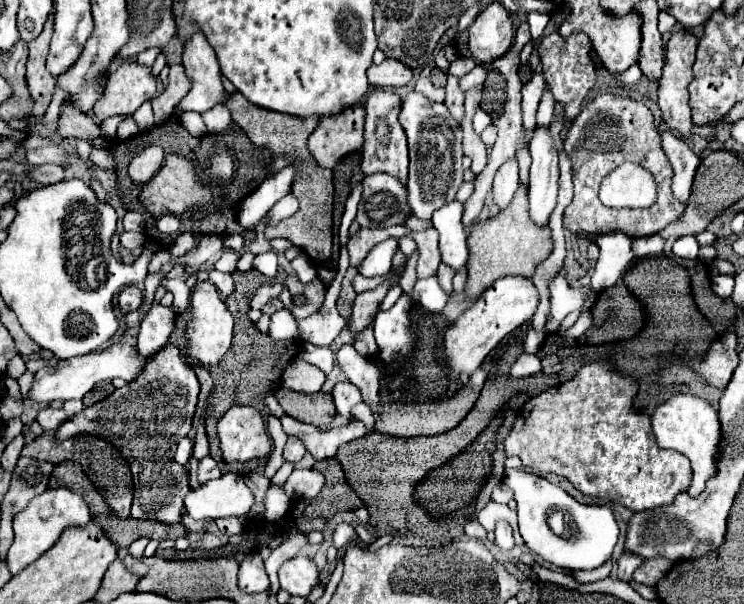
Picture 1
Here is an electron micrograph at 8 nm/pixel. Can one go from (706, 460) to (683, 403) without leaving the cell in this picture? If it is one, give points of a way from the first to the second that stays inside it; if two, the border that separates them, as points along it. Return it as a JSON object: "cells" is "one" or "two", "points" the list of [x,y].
{"cells":"one","points":[[694,432]]}

